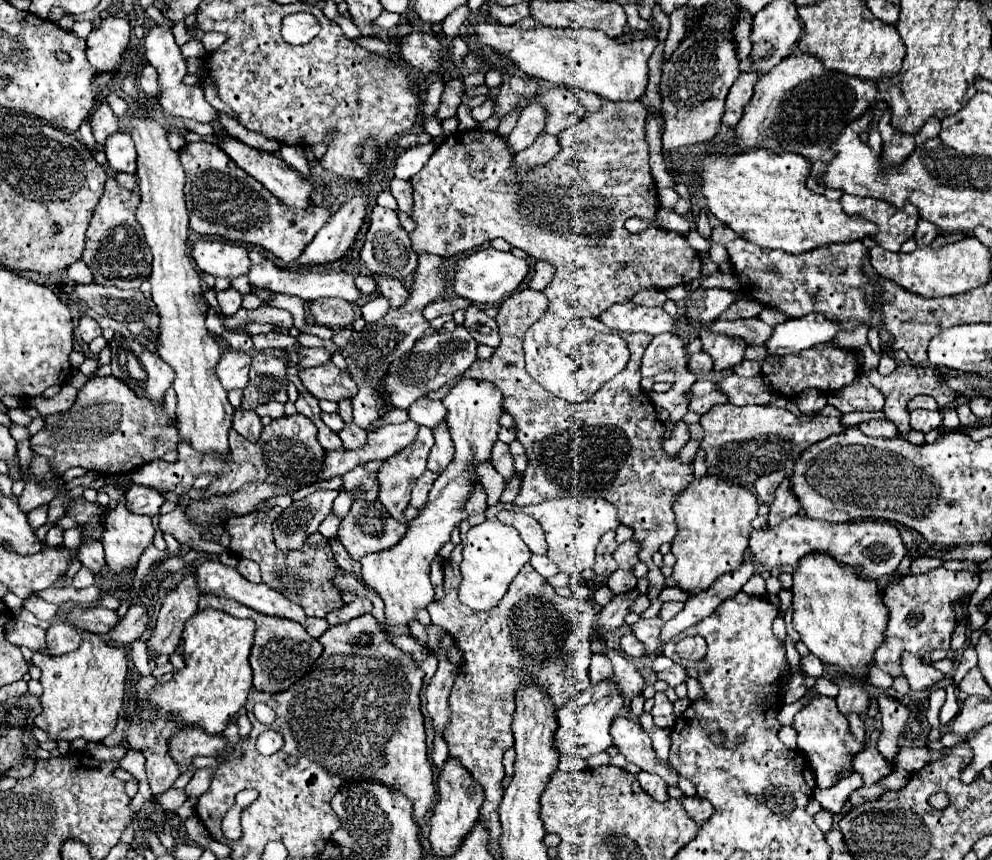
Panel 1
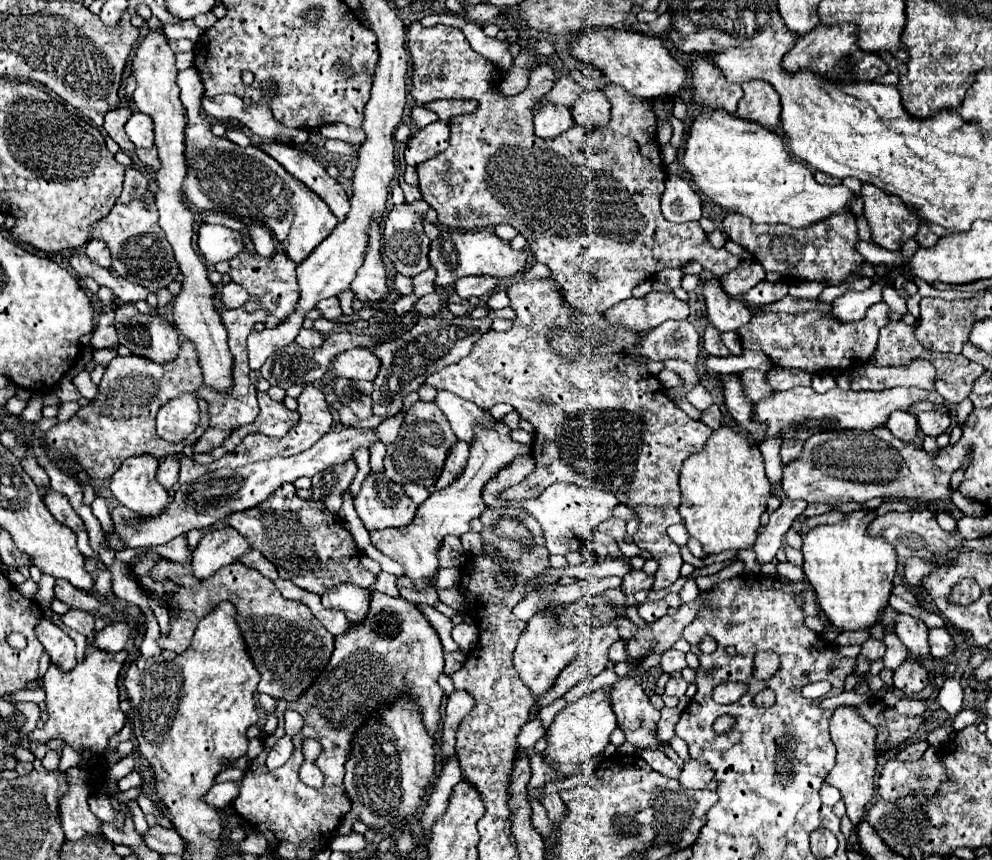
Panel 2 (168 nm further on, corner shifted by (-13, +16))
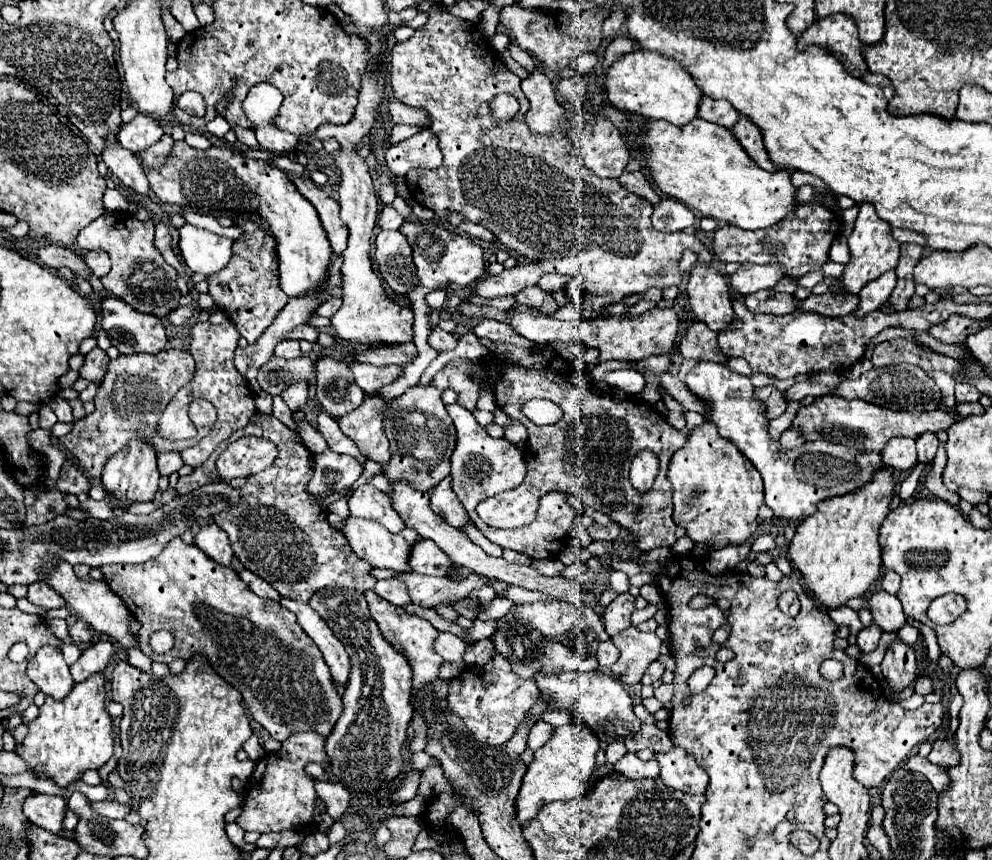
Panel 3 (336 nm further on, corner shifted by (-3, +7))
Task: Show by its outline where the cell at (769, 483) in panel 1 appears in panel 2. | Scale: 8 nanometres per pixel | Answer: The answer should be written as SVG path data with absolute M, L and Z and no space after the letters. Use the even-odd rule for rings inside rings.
M788 440L788 442L782 442L782 448L780 448L782 468L784 468L784 464L790 464L792 460L796 460L796 458L800 456L802 446L804 446L804 442L800 442L800 440Z

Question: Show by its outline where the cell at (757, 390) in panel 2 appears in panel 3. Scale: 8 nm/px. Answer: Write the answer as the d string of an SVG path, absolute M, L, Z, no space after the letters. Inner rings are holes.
M762 387L756 389L756 395L762 399L762 403L766 405L766 413L770 419L780 417L786 411L786 399L784 393L780 393L776 387Z

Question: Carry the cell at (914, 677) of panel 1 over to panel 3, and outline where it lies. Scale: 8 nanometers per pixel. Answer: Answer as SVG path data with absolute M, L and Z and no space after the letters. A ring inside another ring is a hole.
M874 591L868 597L870 613L874 617L874 623L882 627L882 631L898 631L906 623L906 615L902 611L902 603L896 595L890 595L886 591Z

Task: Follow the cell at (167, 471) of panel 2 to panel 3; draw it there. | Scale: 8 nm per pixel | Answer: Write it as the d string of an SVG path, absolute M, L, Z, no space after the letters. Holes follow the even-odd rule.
M168 451L168 453L158 455L158 469L162 475L176 473L182 465L184 465L184 461L182 461L180 453L176 453L176 451Z

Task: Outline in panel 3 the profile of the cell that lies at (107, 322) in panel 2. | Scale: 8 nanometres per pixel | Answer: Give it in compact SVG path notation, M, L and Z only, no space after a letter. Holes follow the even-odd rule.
M100 347L92 349L88 355L86 355L86 361L84 361L84 367L80 369L80 377L90 381L90 383L96 383L100 385L104 375L106 375L106 367L108 367L108 355L106 351L102 351Z

